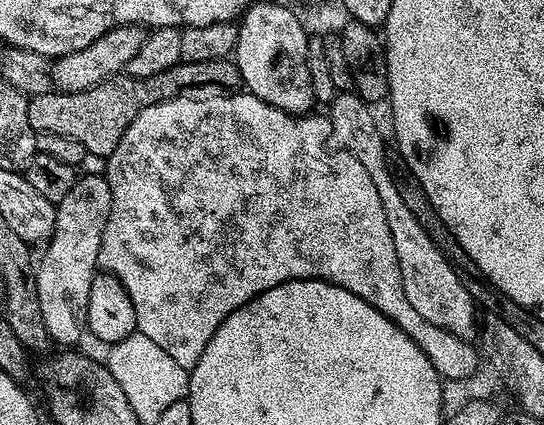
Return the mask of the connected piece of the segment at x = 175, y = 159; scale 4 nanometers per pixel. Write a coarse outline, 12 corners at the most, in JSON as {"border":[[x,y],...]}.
{"border":[[246,90],[145,106],[99,268],[177,366],[324,280],[444,381],[470,339],[403,293],[330,119]]}

